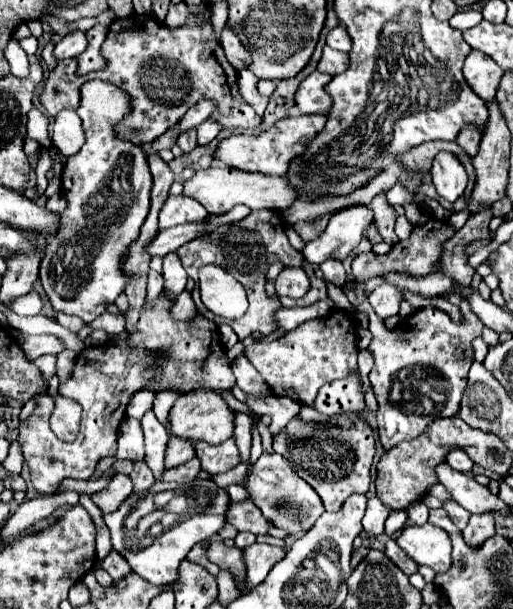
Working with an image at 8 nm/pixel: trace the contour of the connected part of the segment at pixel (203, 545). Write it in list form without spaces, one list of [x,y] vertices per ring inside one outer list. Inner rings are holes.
[[[201,541],[197,543],[191,551],[187,554],[187,559],[194,563],[197,563],[203,567],[205,567],[212,575],[217,576],[220,572],[219,567],[217,565],[212,564],[207,556],[206,556],[206,549],[209,545],[209,541]]]

